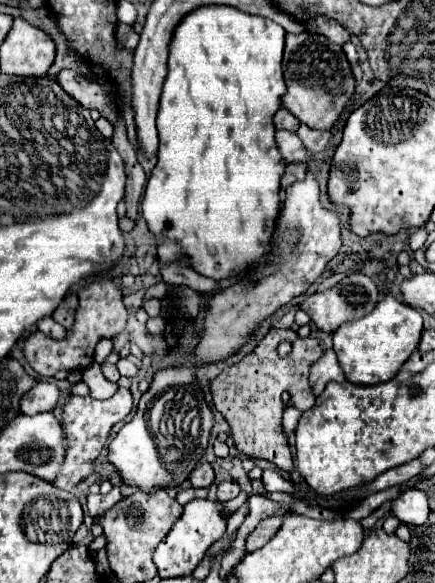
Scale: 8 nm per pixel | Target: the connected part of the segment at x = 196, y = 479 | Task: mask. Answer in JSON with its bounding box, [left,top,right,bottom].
[190,463,214,487]

